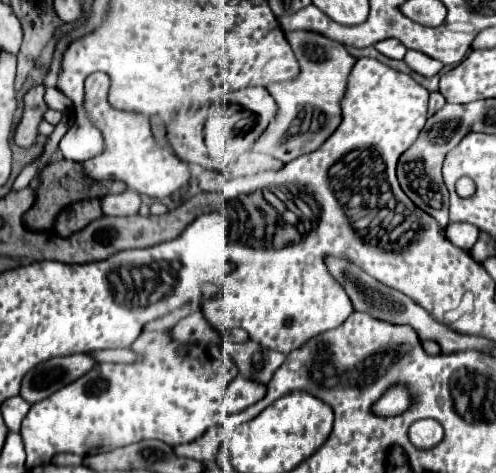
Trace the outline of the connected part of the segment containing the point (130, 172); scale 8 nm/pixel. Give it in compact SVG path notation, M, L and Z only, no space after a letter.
M90 74L86 78L84 106L92 122L102 130L104 136L104 152L84 162L86 174L90 174L94 180L106 180L106 178L122 180L130 190L158 200L172 196L174 192L184 188L190 180L188 164L182 162L172 148L160 146L156 142L146 116L112 108L108 102L108 90L110 90L110 78L106 74Z

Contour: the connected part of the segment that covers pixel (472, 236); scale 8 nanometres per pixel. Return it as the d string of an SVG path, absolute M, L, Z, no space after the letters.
M466 222L446 226L446 238L452 244L456 244L456 246L460 246L464 250L472 250L472 246L478 242L478 234L480 234L480 230L474 228L472 224L466 224Z

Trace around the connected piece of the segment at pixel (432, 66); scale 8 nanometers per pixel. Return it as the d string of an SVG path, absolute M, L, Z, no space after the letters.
M406 50L404 62L406 62L414 72L424 74L424 76L434 76L436 72L442 70L442 64L438 64L436 60L424 56L422 52L414 52L414 50Z

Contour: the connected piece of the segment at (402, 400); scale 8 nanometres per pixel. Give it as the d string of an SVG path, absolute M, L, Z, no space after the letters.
M396 386L396 388L390 388L386 396L382 396L376 402L374 412L380 416L396 416L396 414L402 414L408 408L408 404L410 404L408 390L402 386Z

